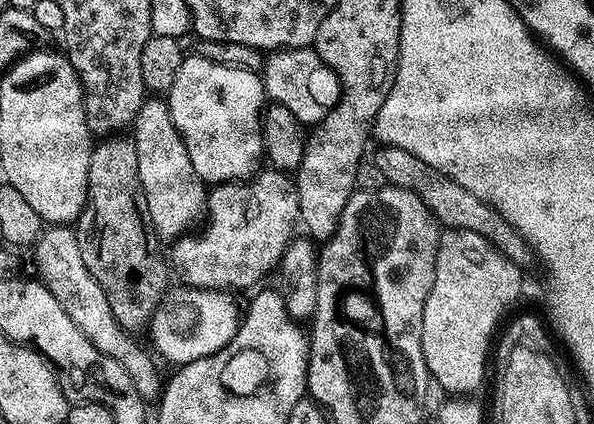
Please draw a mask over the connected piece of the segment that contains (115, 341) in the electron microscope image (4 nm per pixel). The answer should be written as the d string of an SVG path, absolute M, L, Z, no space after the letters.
M48 226L41 232L39 240L34 245L36 251L35 275L44 283L46 290L58 298L58 306L70 314L74 326L98 346L104 354L115 360L130 374L130 382L134 382L134 390L144 397L145 401L152 402L161 395L162 376L156 369L156 364L136 345L136 338L114 318L114 310L110 310L110 302L106 302L106 294L102 286L86 270L86 262L82 258L82 250L78 250L78 238L75 231L68 226Z

